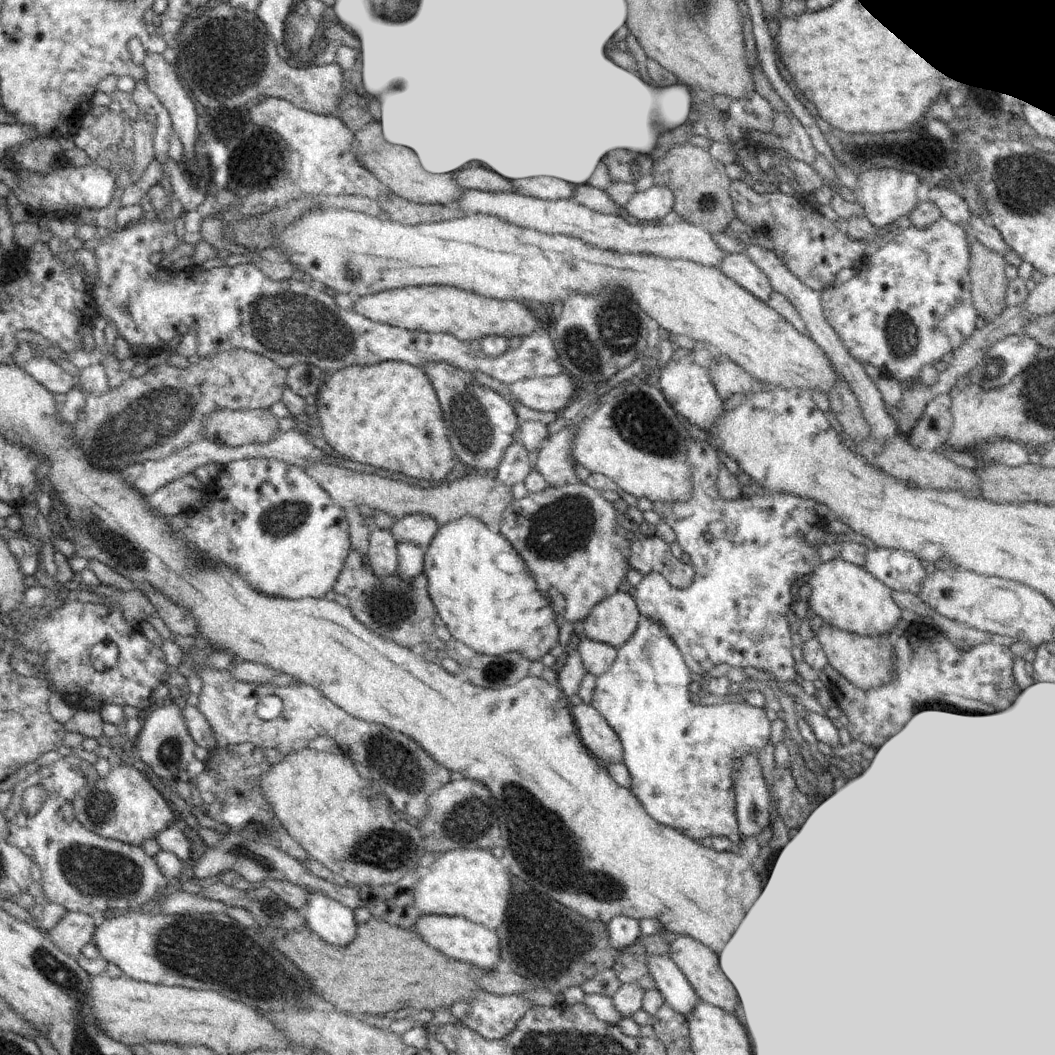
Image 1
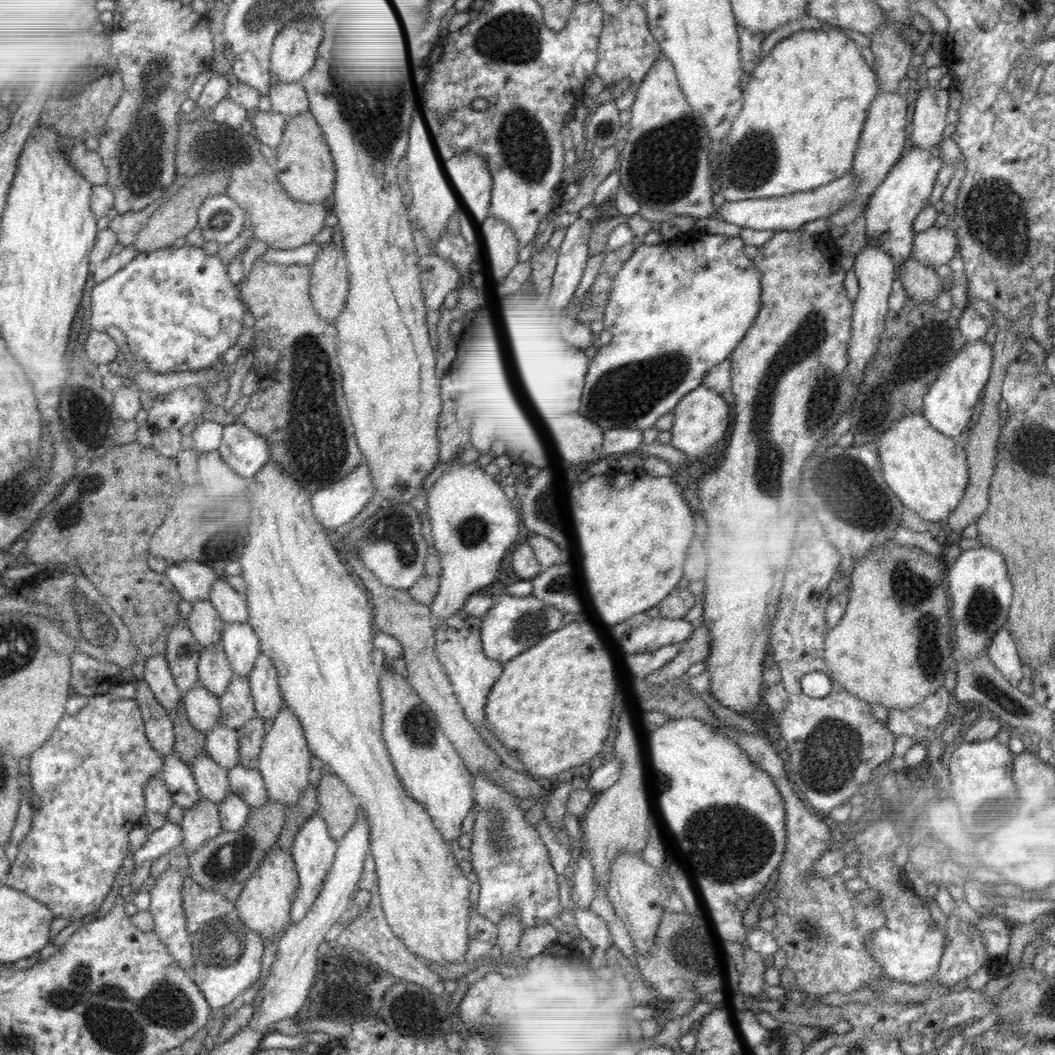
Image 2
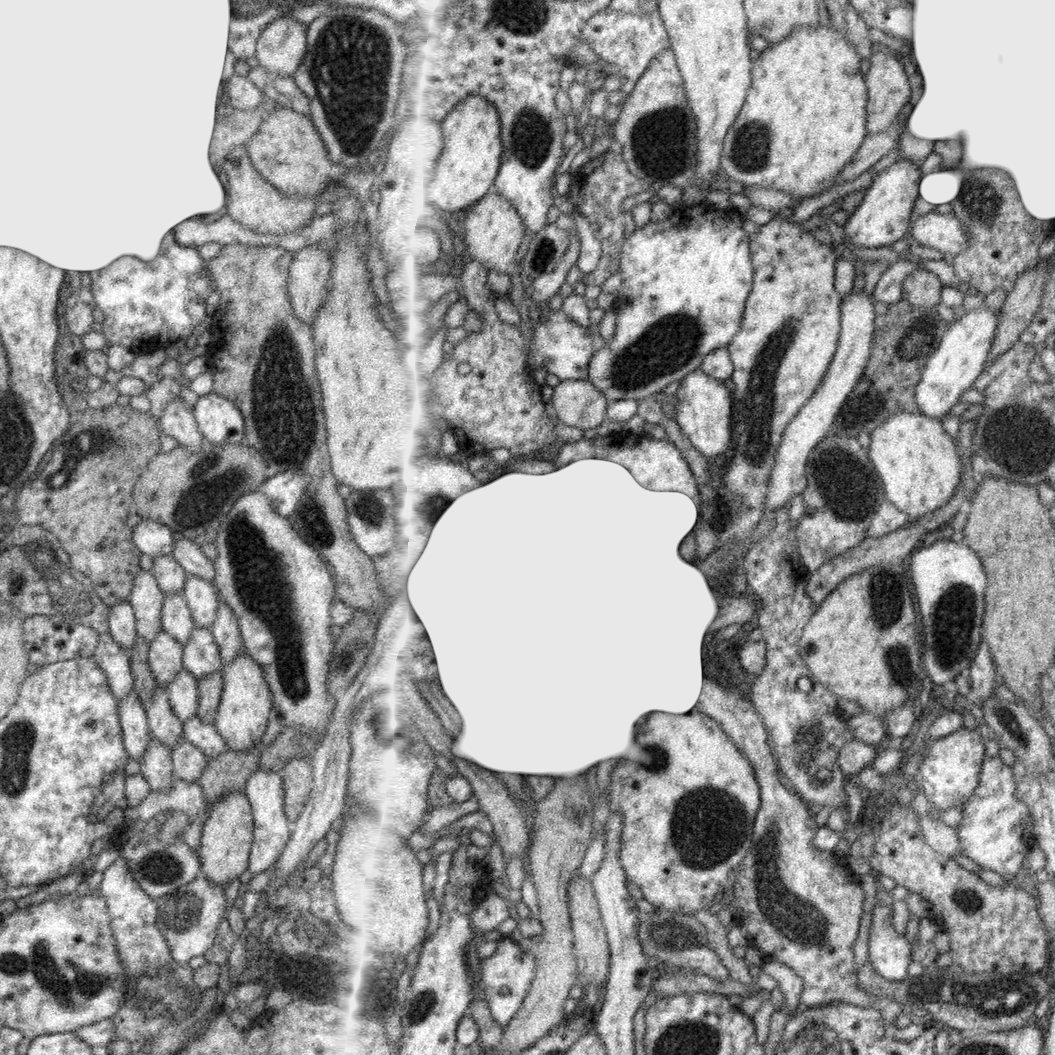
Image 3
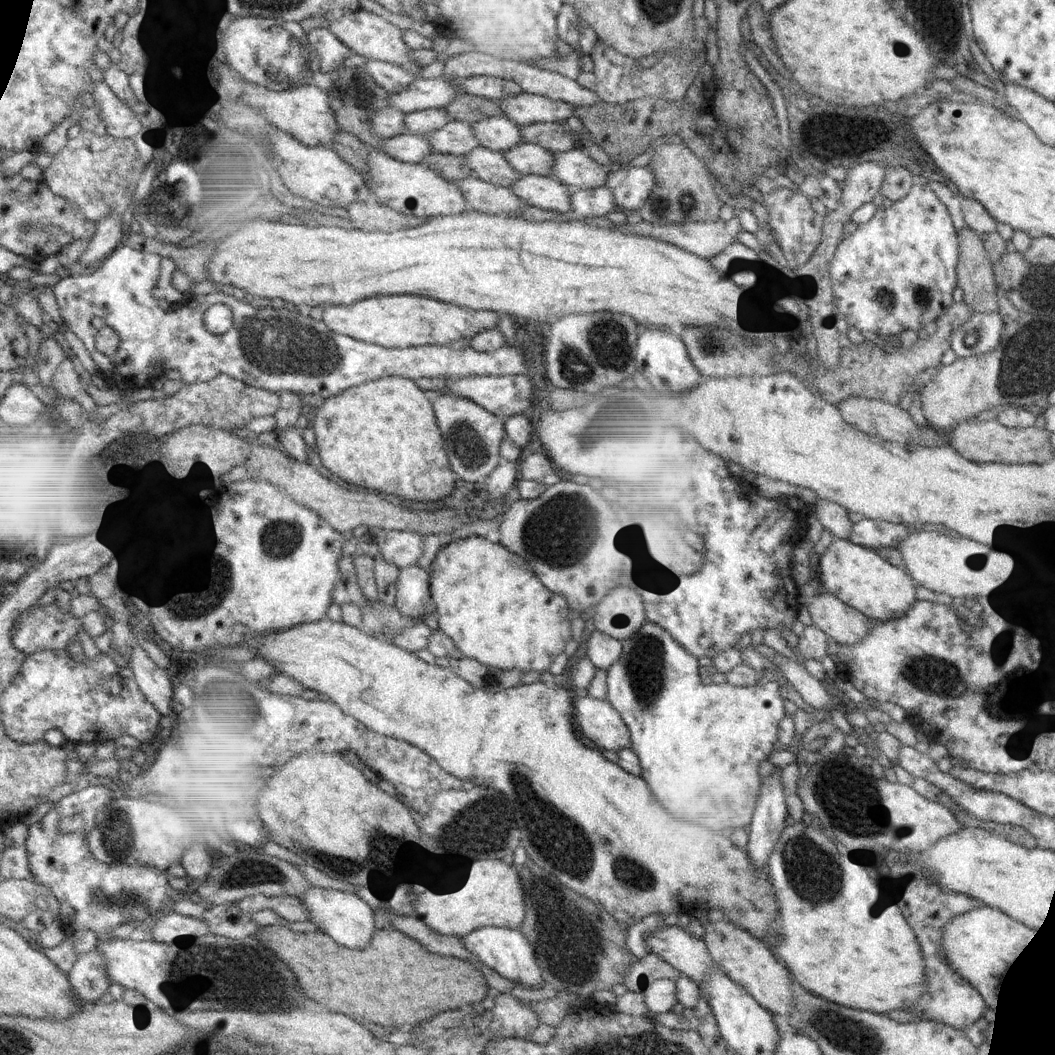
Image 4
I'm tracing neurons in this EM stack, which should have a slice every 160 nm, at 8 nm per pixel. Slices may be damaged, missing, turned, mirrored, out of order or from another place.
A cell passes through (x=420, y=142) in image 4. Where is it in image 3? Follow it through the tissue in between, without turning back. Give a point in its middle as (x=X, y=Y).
(x=203, y=735)

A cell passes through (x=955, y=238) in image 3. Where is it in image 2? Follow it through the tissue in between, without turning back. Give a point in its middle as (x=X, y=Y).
(x=933, y=247)

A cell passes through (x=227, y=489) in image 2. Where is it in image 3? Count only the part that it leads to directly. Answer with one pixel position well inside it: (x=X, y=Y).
(x=177, y=422)

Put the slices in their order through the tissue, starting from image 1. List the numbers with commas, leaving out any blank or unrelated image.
1, 4, 2, 3

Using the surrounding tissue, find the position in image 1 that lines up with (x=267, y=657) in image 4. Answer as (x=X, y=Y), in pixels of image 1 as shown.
(x=259, y=638)

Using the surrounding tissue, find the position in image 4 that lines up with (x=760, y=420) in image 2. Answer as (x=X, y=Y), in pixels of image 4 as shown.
(x=565, y=780)

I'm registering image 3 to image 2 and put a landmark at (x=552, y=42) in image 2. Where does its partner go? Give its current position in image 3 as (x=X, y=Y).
(x=556, y=13)

